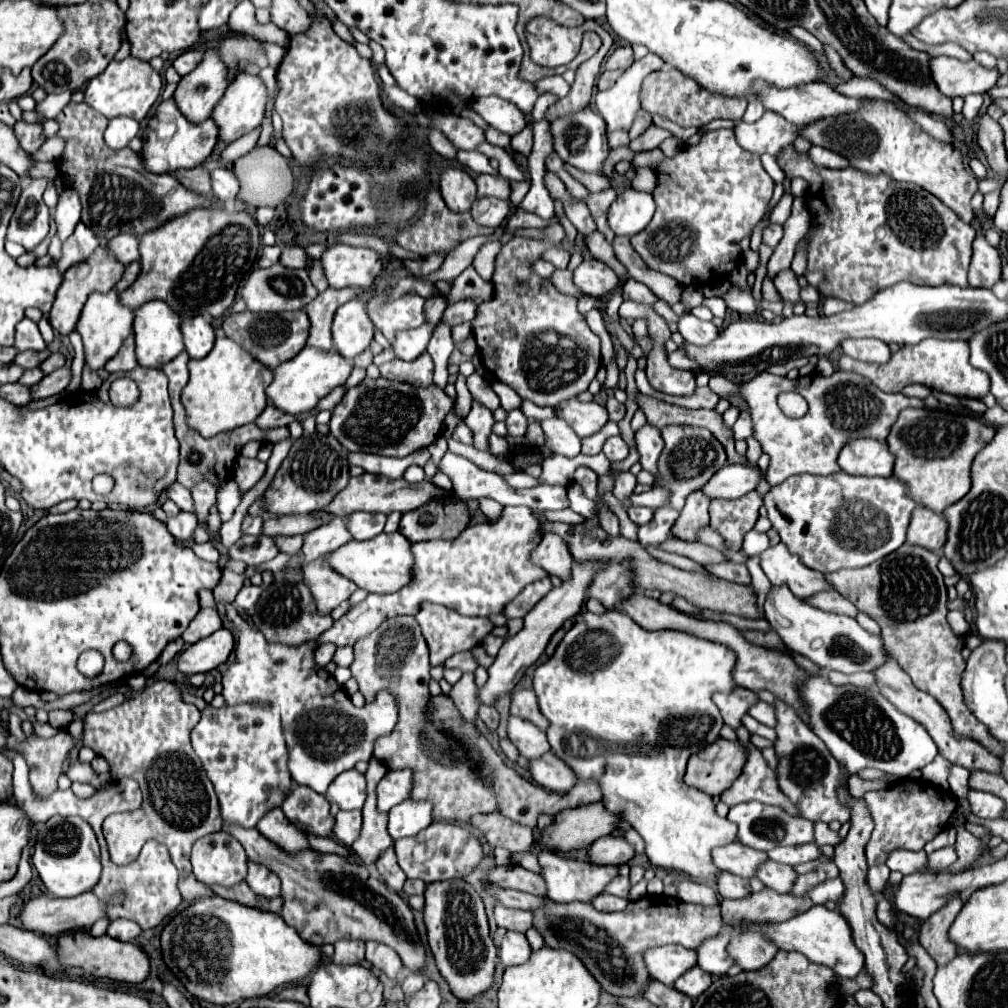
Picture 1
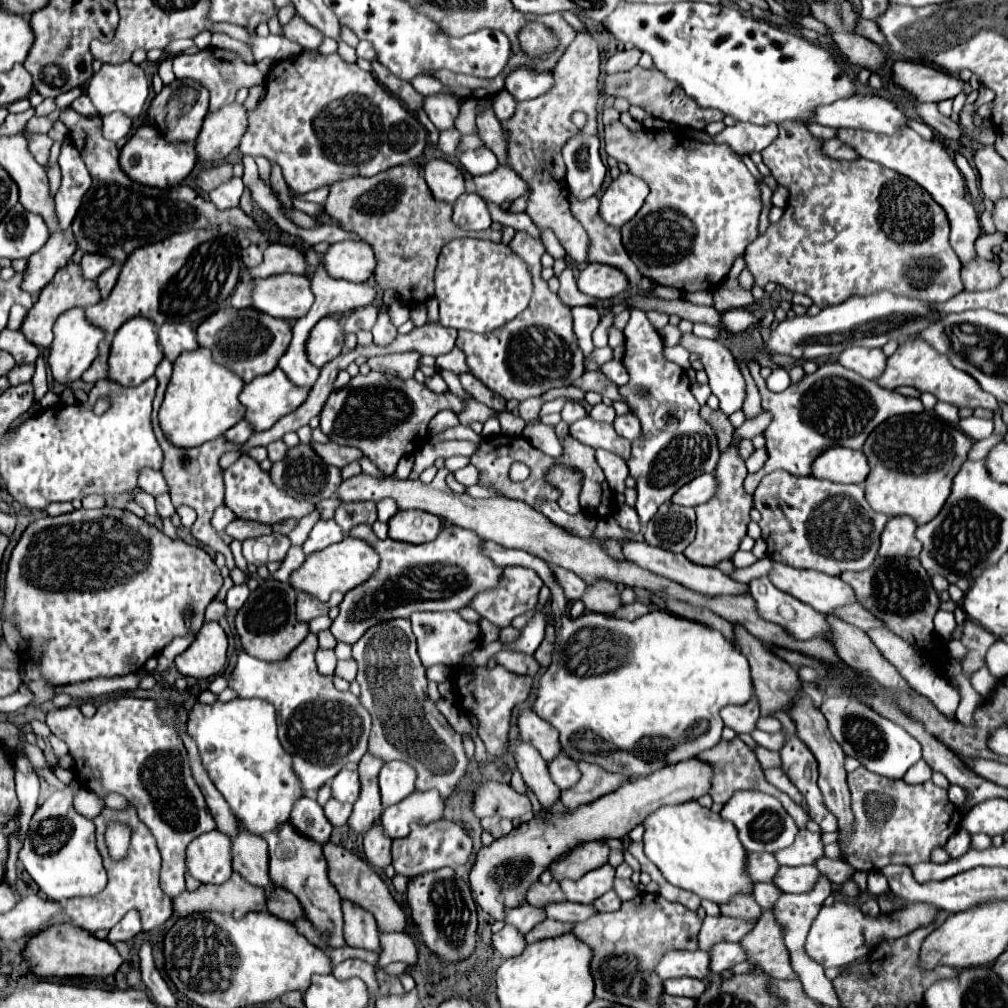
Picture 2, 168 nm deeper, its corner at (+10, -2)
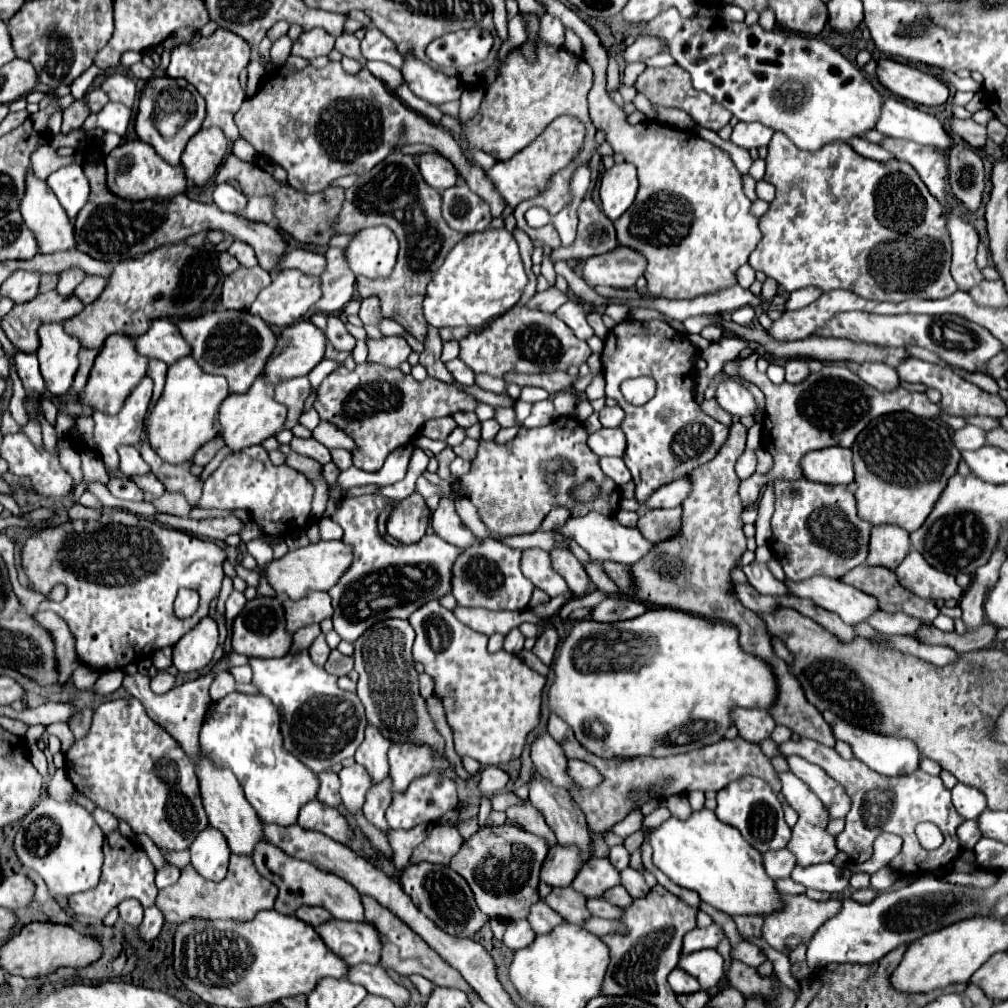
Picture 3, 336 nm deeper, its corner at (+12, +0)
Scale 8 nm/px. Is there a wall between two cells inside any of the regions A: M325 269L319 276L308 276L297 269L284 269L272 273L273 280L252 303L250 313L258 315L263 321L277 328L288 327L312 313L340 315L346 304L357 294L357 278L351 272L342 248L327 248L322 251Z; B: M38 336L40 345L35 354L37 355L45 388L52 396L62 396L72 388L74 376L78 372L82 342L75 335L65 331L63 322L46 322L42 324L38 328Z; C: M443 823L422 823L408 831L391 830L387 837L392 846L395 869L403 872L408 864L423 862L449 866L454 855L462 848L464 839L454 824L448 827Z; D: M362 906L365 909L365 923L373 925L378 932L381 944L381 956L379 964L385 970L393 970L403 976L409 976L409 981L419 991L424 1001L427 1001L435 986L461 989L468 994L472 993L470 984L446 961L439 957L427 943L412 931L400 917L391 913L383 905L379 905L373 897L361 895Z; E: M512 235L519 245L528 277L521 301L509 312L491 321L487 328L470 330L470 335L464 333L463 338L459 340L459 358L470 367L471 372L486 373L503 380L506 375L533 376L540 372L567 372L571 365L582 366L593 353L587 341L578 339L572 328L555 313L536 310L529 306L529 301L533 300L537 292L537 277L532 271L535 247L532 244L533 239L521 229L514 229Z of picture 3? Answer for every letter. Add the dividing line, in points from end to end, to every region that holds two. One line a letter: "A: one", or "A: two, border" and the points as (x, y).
A: two, border (319, 276), (321, 294), (312, 306), (312, 310)
B: one
C: two, border (430, 825), (426, 836), (410, 851), (409, 863)
D: two, border (409, 976), (413, 973), (420, 974), (427, 978), (434, 986)
E: one

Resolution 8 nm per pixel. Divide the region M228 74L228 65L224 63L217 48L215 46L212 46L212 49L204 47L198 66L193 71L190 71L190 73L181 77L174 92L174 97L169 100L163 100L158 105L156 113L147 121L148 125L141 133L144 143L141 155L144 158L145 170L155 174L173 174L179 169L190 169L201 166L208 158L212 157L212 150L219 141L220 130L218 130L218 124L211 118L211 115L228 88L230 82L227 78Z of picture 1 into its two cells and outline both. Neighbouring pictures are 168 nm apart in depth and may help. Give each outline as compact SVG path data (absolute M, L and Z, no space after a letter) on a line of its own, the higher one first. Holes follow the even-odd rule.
M215 46L212 49L204 47L201 61L193 71L182 76L177 89L174 92L174 99L178 108L187 119L194 124L202 123L211 118L212 112L228 88L230 80L227 78L229 74L229 68L221 57L220 52L217 51Z
M174 98L163 100L154 116L147 121L148 125L141 133L143 146L141 155L144 158L145 170L150 173L173 174L179 169L190 169L201 166L212 157L212 150L219 141L218 124L209 118L202 123L194 124L180 111Z

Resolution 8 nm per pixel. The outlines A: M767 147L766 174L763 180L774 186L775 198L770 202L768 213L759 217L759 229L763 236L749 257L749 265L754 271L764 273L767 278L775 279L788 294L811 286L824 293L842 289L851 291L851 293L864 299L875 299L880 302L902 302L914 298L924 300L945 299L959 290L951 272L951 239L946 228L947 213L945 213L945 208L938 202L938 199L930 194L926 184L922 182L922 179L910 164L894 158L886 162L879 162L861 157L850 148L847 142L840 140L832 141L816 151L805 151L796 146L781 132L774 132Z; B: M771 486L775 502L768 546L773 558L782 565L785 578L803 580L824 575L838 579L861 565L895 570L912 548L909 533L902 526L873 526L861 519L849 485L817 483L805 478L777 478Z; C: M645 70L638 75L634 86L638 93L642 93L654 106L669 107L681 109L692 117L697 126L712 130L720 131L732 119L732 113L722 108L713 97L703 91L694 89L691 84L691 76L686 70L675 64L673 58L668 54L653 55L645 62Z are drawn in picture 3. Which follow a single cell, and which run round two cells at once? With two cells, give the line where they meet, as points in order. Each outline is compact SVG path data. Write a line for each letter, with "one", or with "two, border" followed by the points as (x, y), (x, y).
A: one
B: two, border (872, 525), (868, 539), (866, 564)
C: two, border (674, 64), (660, 67), (646, 67)

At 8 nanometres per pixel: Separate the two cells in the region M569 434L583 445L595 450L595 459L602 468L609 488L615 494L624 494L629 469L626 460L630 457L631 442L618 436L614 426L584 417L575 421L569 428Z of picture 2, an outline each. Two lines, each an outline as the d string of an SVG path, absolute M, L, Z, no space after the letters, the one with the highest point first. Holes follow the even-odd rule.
M584 417L575 421L569 428L569 434L583 445L589 445L594 450L604 449L628 460L631 452L631 442L618 436L614 426L609 423L601 423Z
M604 449L595 450L595 459L606 476L609 488L615 491L615 494L624 494L624 482L629 475L626 460Z

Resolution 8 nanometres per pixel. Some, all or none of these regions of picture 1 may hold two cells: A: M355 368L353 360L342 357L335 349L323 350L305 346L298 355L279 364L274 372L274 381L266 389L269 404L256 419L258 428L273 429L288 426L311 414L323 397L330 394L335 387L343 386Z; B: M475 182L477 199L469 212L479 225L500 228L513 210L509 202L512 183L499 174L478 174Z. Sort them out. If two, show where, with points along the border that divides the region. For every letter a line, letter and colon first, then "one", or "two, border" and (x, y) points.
A: two, border (270, 403), (285, 411), (300, 418)
B: two, border (477, 198), (490, 195), (508, 200)

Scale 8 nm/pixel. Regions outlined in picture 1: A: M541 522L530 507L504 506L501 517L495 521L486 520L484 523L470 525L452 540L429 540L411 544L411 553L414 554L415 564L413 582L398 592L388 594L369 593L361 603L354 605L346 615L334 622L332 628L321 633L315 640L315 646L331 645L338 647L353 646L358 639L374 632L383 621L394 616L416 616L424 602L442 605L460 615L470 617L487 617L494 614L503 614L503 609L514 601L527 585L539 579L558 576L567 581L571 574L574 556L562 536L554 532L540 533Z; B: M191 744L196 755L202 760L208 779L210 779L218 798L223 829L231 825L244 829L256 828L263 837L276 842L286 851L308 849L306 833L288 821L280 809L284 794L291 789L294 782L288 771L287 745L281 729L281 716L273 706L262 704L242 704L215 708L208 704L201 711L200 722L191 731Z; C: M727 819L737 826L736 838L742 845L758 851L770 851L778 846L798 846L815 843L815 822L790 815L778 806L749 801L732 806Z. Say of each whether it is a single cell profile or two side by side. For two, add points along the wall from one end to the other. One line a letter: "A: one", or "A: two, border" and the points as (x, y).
A: two, border (542, 535), (538, 545), (530, 554), (530, 559), (535, 564), (541, 566), (549, 575)
B: two, border (279, 806), (270, 808), (255, 824), (255, 827)
C: one

